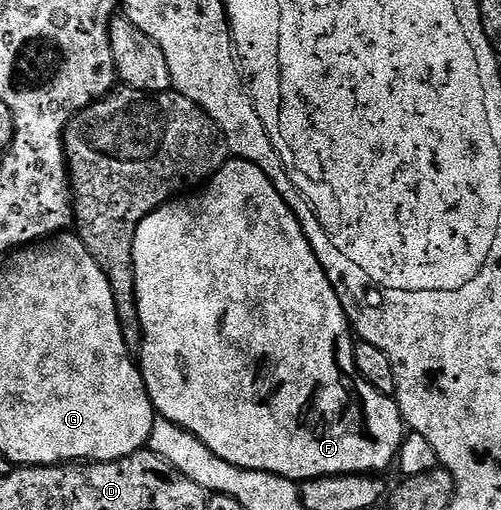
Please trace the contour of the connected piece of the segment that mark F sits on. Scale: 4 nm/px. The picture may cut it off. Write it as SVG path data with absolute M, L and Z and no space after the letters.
M228 159L198 191L176 196L159 205L137 227L132 245L136 307L140 331L143 332L137 364L156 414L189 430L194 437L201 439L201 443L205 443L205 447L209 447L209 451L213 451L213 455L217 455L217 459L225 459L225 463L233 463L233 467L265 471L296 483L323 476L375 475L379 473L378 469L387 469L390 465L392 468L405 436L405 422L399 413L399 404L384 393L376 393L355 372L352 330L314 255L302 223L285 203L277 187L273 187L269 175L265 175L261 167L238 159Z

